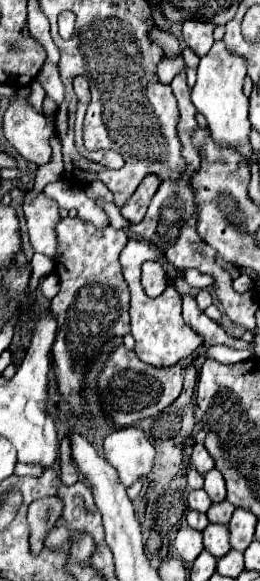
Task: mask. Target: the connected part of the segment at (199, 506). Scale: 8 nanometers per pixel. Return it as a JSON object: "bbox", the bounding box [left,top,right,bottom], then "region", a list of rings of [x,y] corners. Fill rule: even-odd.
{"bbox":[188,489,212,513],"region":[[[204,489],[190,491],[190,495],[188,495],[188,507],[190,507],[190,509],[196,509],[196,511],[200,511],[200,513],[206,513],[206,511],[210,509],[210,505],[212,505],[212,501],[210,501],[210,497],[206,495]]]}

